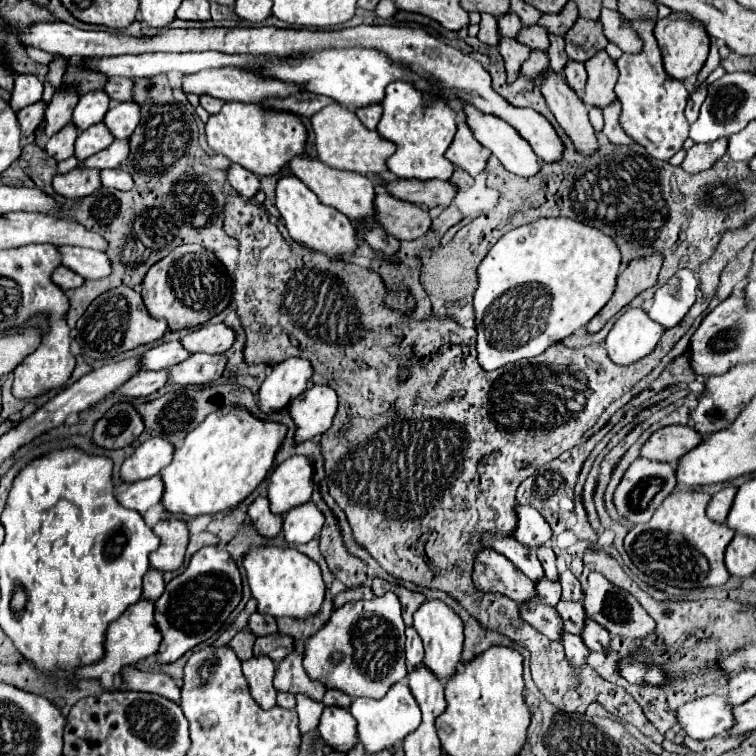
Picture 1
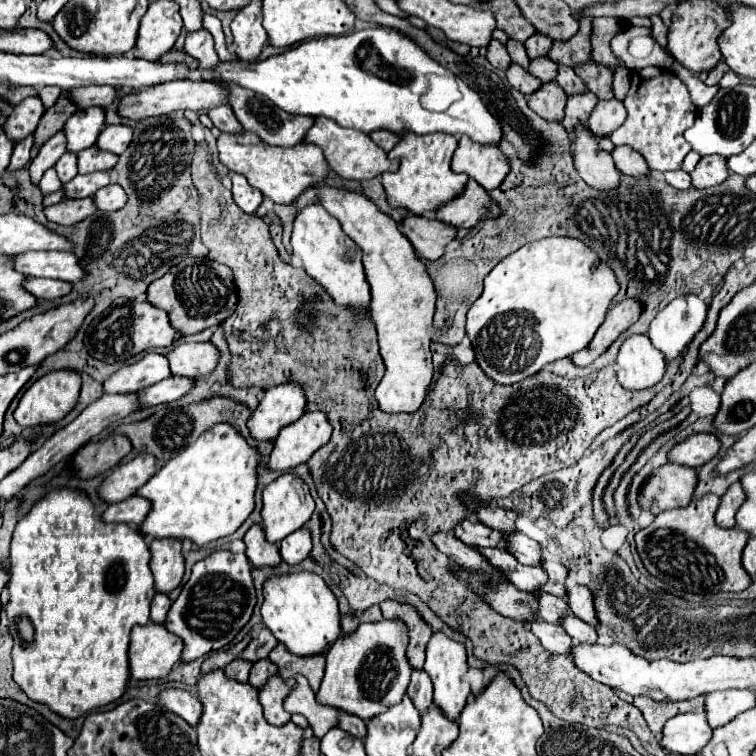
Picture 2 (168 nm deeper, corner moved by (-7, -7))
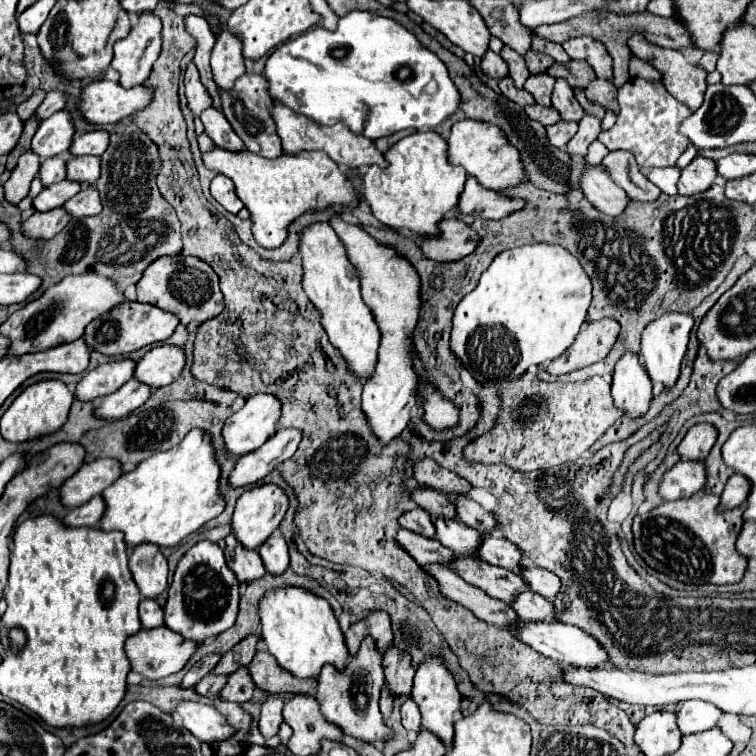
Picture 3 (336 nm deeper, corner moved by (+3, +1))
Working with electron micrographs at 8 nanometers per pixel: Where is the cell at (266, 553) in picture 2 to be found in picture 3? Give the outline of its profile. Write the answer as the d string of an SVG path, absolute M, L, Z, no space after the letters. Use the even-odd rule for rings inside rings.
M233 533L225 537L225 543L227 543L225 547L227 565L235 571L239 581L255 581L265 575L265 565L261 563L257 551L249 551L247 547L241 547L241 543L237 543L237 537Z

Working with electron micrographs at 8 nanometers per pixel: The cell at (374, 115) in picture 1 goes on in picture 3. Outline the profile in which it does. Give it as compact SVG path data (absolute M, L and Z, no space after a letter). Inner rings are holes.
M399 131L397 135L389 135L389 137L381 137L381 139L375 139L373 143L375 143L375 147L381 151L381 153L385 153L391 145L395 145L399 139L403 139L407 135L407 131Z

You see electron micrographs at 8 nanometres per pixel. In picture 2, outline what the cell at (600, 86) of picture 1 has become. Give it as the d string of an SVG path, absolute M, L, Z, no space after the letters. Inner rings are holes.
M611 99L611 101L599 101L591 113L589 119L589 131L595 137L607 137L611 135L617 127L623 125L625 121L625 107L621 101Z

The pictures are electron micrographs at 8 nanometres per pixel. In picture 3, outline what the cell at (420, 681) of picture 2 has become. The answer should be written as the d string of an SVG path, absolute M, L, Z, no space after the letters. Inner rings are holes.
M399 695L397 697L399 705L401 705L401 719L403 719L403 727L411 733L417 733L421 727L421 713L417 711L417 703L413 703L411 695Z

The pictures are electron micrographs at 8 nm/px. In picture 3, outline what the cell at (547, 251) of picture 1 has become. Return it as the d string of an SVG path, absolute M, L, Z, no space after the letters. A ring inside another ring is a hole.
M531 243L531 245L523 245L523 247L515 247L515 249L507 249L503 253L499 253L493 263L483 271L477 287L465 295L457 309L455 309L455 315L453 315L453 331L451 331L451 349L453 353L461 359L463 367L471 371L471 375L475 377L475 381L479 383L499 383L503 379L507 379L509 375L519 375L523 371L527 371L531 365L545 365L547 361L559 357L561 353L567 351L567 347L573 345L579 329L581 329L581 323L585 321L585 315L587 315L587 309L589 309L589 303L591 303L591 291L593 291L593 285L591 285L591 279L585 275L585 269L581 267L579 259L573 257L569 251L565 251L561 245L555 245L555 243Z

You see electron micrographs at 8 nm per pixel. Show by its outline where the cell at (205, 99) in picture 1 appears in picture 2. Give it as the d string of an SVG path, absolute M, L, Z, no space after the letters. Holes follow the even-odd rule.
M227 103L217 105L215 109L209 111L209 119L213 121L213 125L223 131L223 133L243 133L241 123L235 119L231 107L227 107Z

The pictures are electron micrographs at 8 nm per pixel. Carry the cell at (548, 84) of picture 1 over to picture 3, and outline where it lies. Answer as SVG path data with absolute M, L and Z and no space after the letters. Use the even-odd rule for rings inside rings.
M583 163L583 175L581 175L581 189L585 197L603 213L607 215L621 215L621 211L627 207L629 197L617 183L613 183L613 177L605 171L603 165L589 165Z

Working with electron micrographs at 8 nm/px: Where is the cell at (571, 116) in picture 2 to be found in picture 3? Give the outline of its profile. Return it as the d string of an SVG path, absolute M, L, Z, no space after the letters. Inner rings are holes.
M559 119L555 125L551 125L547 129L551 145L555 145L559 149L565 149L569 139L577 133L577 127L579 127L579 123L565 123L565 119Z

